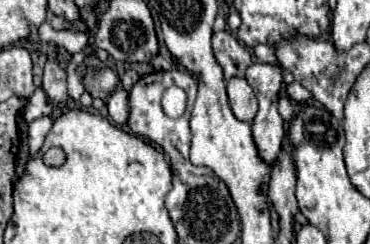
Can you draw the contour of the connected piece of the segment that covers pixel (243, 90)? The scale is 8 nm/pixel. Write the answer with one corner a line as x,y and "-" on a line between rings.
231,78
227,82
227,96
235,118
243,122
253,122
257,114
257,98
251,86
241,78

